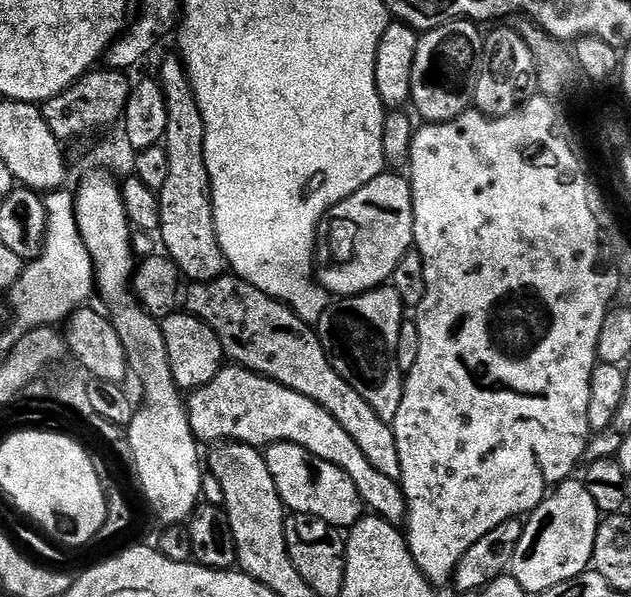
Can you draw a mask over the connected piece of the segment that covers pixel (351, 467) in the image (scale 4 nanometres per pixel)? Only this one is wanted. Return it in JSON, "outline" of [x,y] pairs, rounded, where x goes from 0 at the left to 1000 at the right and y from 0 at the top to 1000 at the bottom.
{"outline":[[[357,611],[331,638],[331,645],[319,645],[312,653],[301,657],[293,668],[296,678],[296,697],[300,712],[306,719],[311,735],[317,744],[345,745],[355,739],[361,742],[387,742],[396,749],[422,752],[436,742],[463,742],[477,745],[496,765],[509,765],[509,772],[521,772],[521,779],[534,779],[559,806],[575,848],[586,861],[597,863],[601,868],[624,876],[637,878],[645,866],[645,838],[639,834],[639,812],[623,799],[610,799],[604,786],[585,779],[585,765],[572,759],[572,750],[559,732],[553,732],[553,724],[534,707],[534,698],[521,692],[521,685],[509,685],[502,672],[490,672],[490,665],[477,665],[464,652],[445,645],[439,638],[423,635],[417,628],[401,625],[395,618],[377,611]]]}

